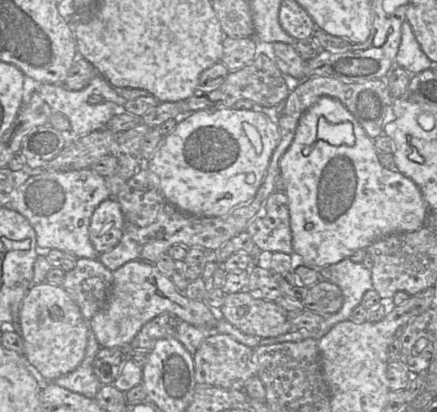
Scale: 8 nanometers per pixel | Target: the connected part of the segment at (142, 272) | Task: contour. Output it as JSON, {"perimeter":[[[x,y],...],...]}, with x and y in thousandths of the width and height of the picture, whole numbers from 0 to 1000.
{"perimeter":[[[302,631],[256,663],[254,714],[243,740],[201,782],[229,845],[295,842],[323,796],[371,760],[391,760],[462,799],[492,799],[499,760],[465,728],[439,728],[412,709],[391,677],[366,663],[352,638]]]}

